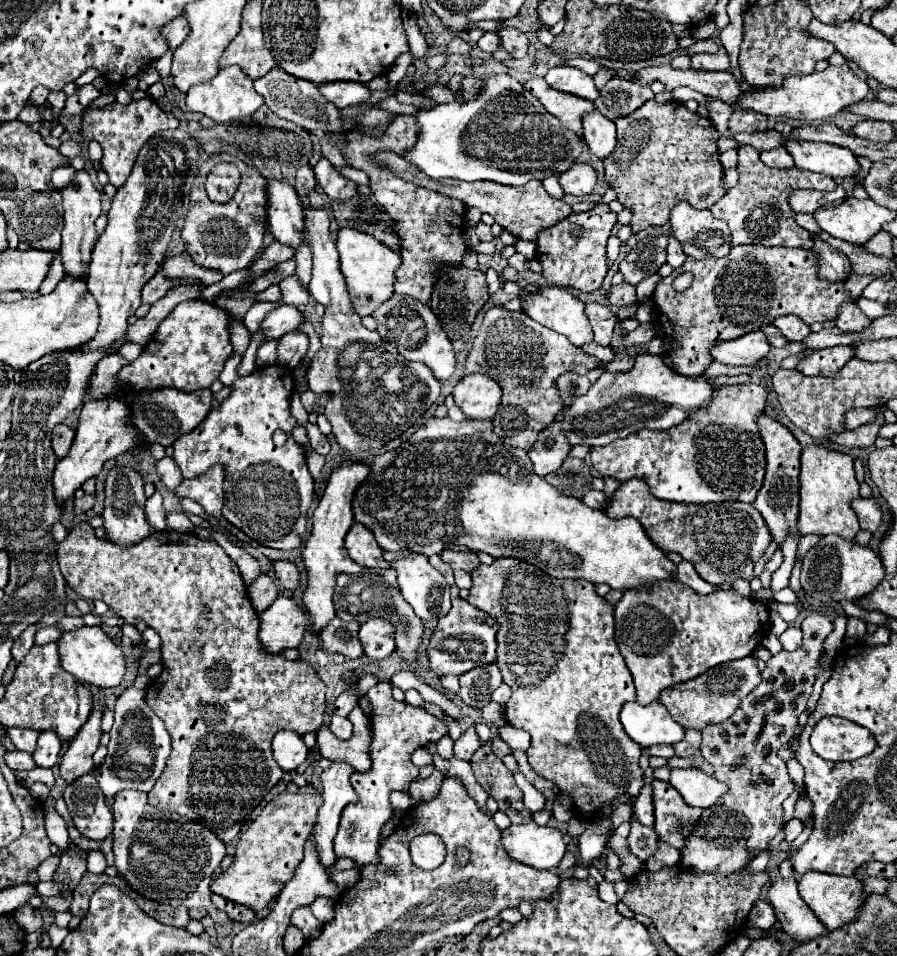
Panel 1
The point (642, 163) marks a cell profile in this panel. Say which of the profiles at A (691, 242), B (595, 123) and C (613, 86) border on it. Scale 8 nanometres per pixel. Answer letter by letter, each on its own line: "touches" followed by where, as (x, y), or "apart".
A: touches (689, 204)
B: touches (616, 141)
C: touches (635, 109)

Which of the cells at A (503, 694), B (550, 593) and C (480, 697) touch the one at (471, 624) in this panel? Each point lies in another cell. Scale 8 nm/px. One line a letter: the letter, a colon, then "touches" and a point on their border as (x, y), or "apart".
A: apart
B: touches (492, 619)
C: touches (476, 666)

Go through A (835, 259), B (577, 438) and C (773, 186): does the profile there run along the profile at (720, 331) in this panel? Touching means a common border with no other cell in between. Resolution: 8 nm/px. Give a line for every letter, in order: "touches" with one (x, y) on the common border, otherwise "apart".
A: touches (816, 269)
B: touches (687, 375)
C: touches (770, 246)

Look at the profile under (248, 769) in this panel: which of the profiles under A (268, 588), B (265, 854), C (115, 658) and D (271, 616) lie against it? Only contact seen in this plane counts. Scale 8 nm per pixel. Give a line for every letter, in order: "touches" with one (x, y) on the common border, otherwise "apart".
A: touches (250, 600)
B: touches (243, 830)
C: apart
D: touches (262, 642)

